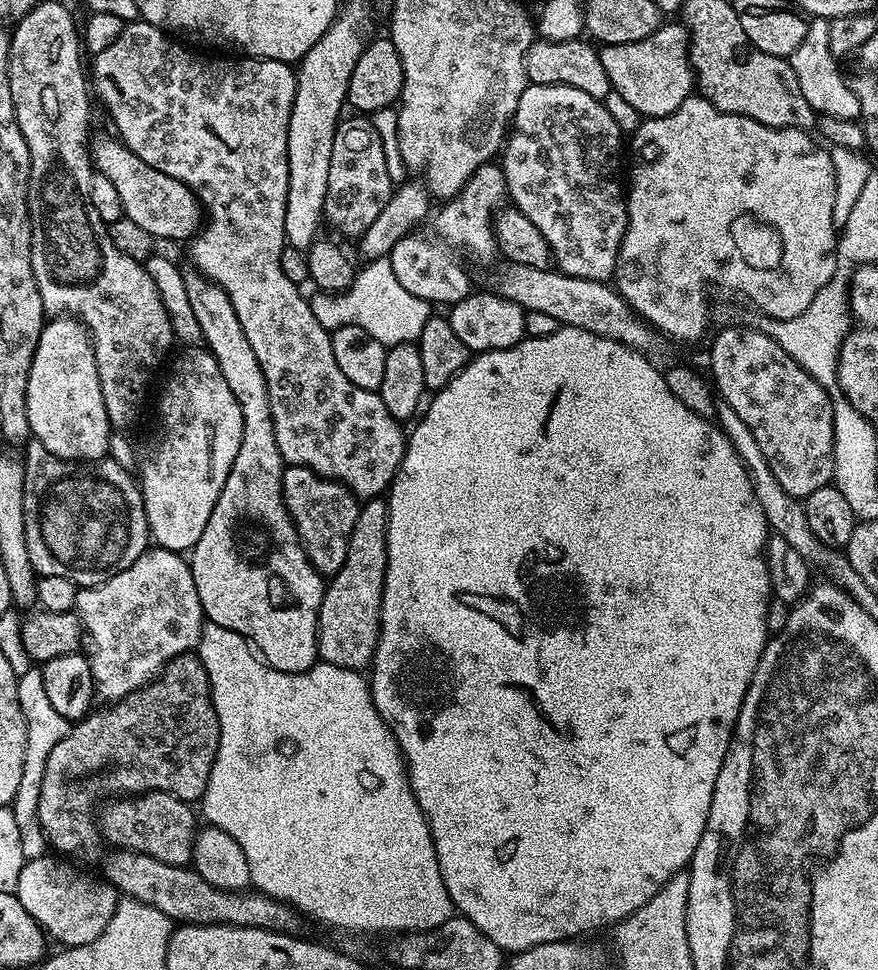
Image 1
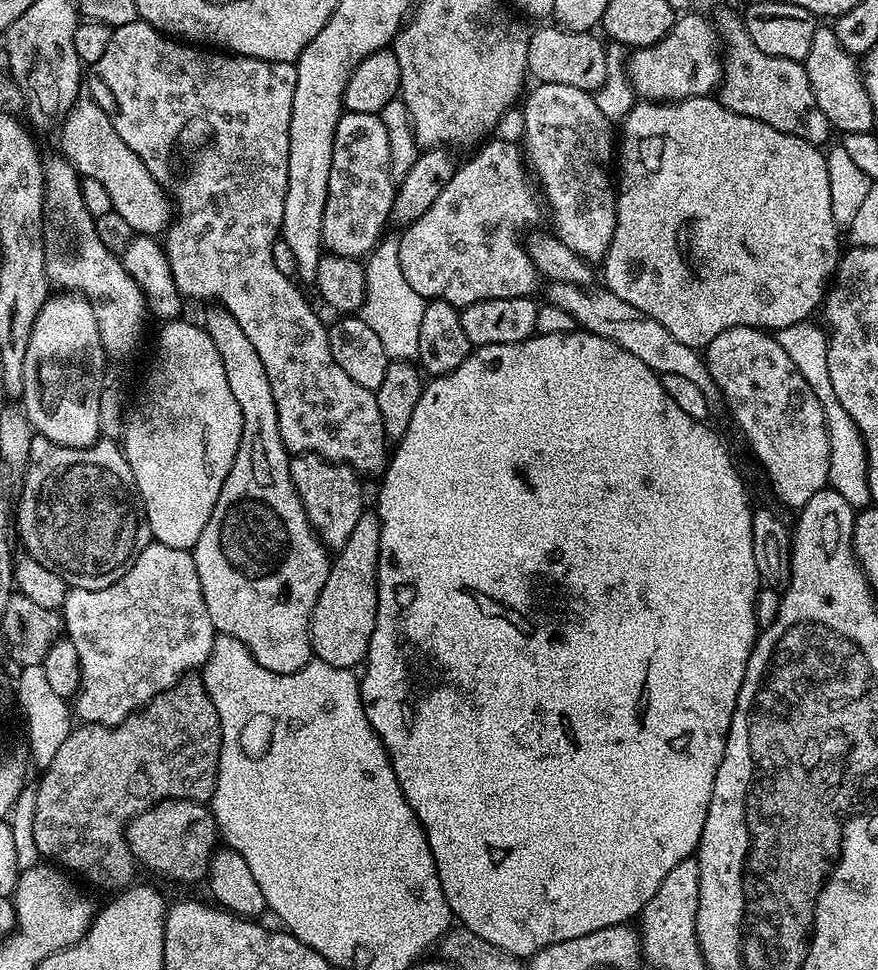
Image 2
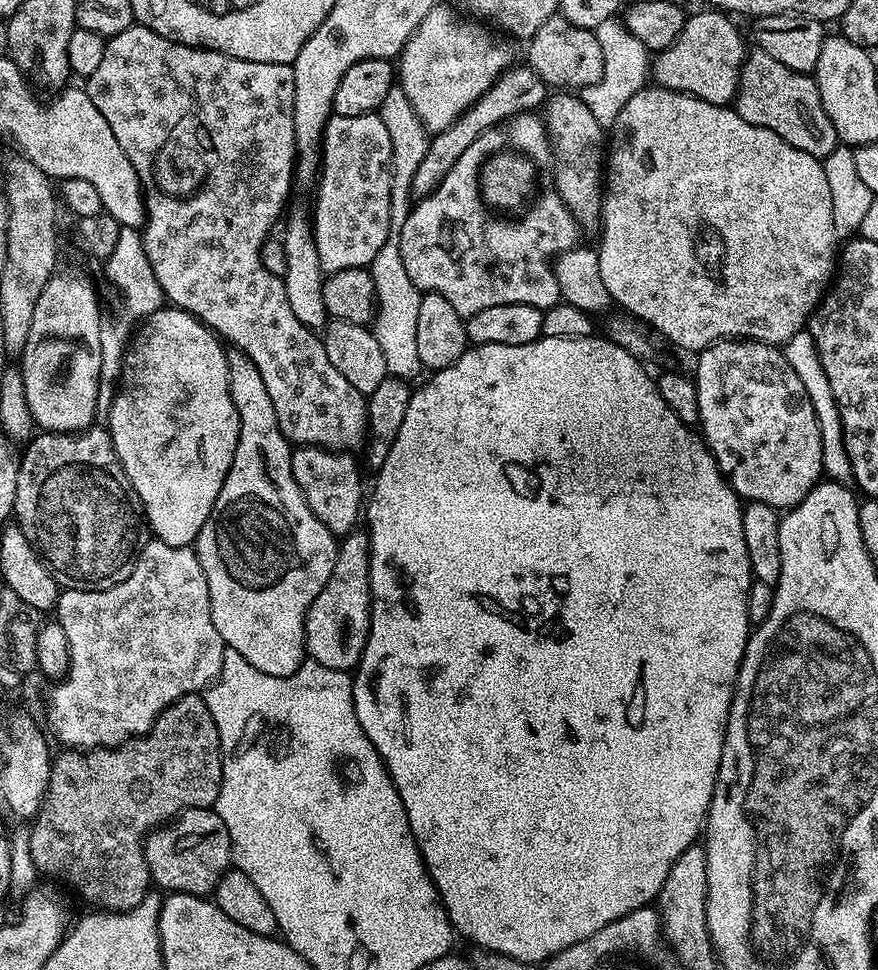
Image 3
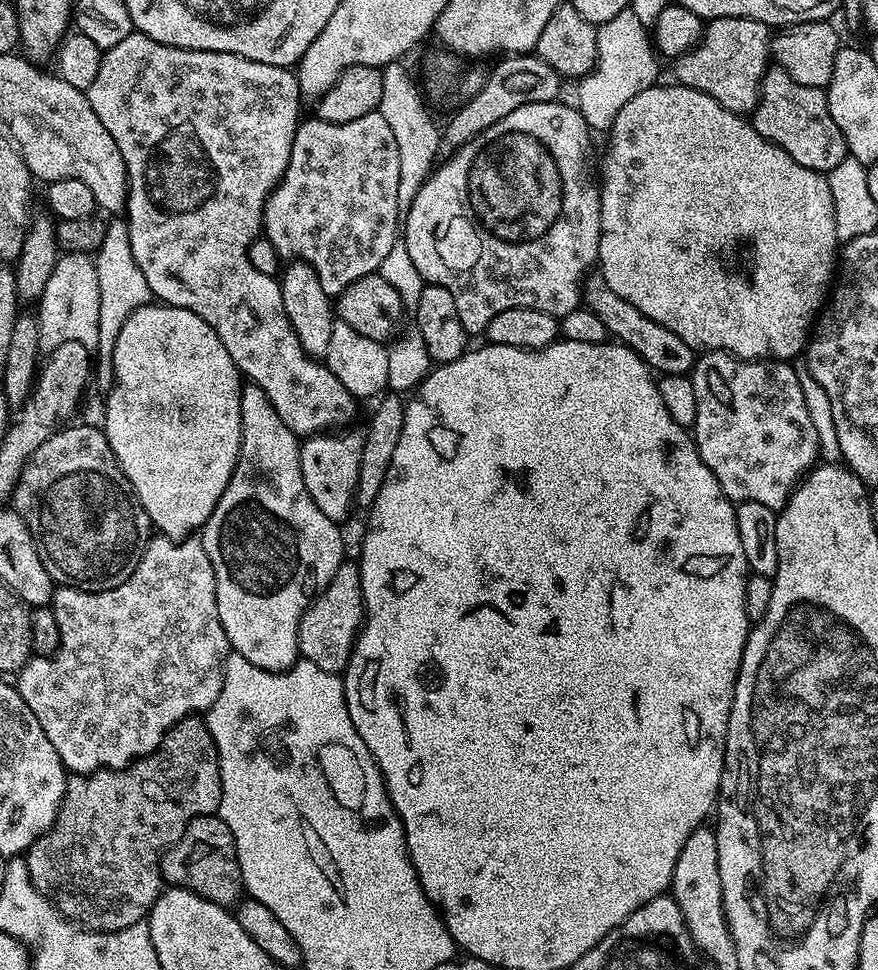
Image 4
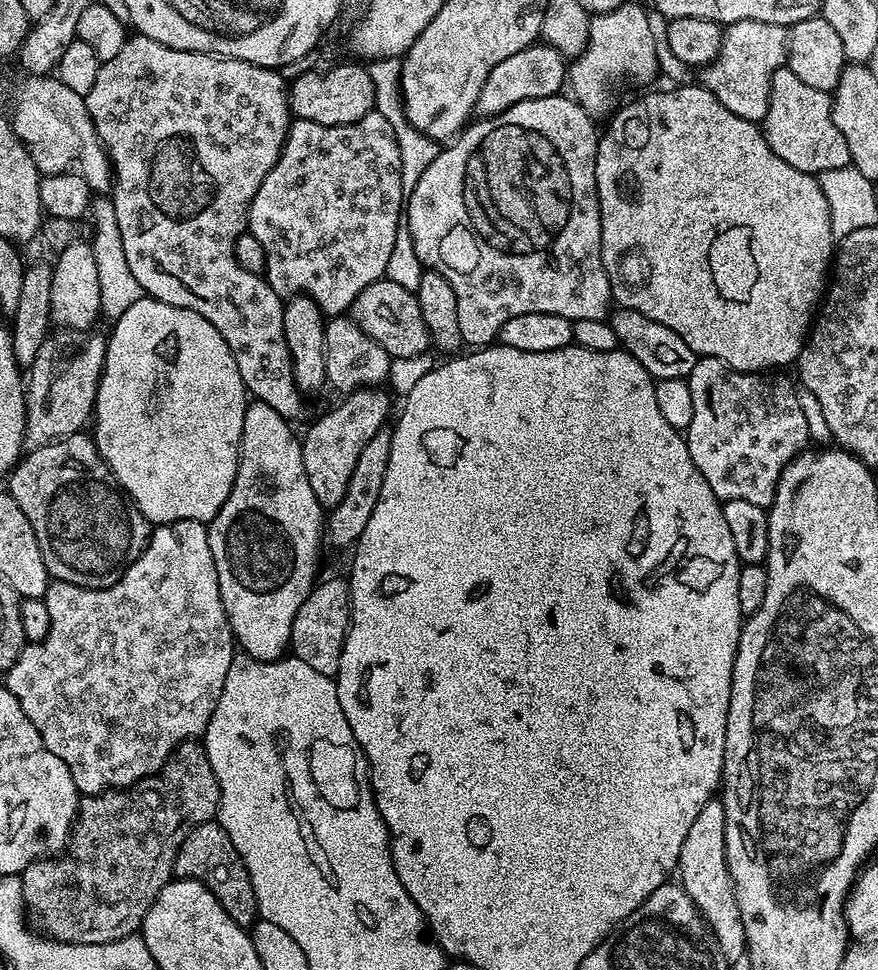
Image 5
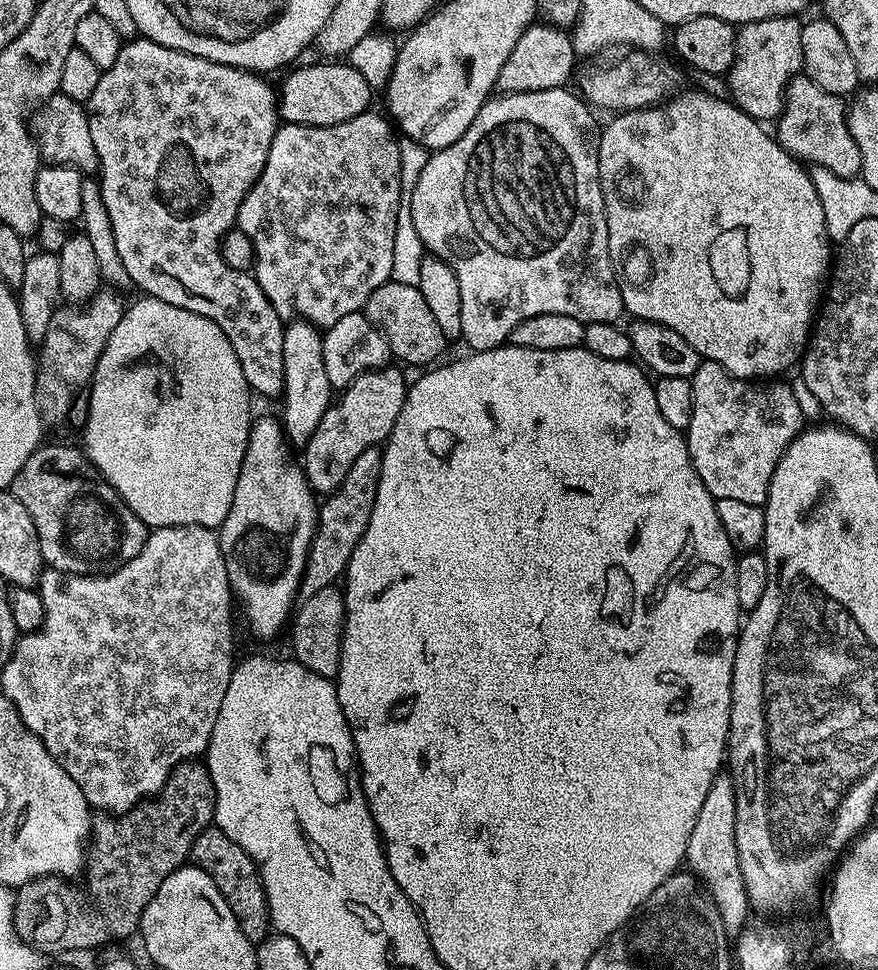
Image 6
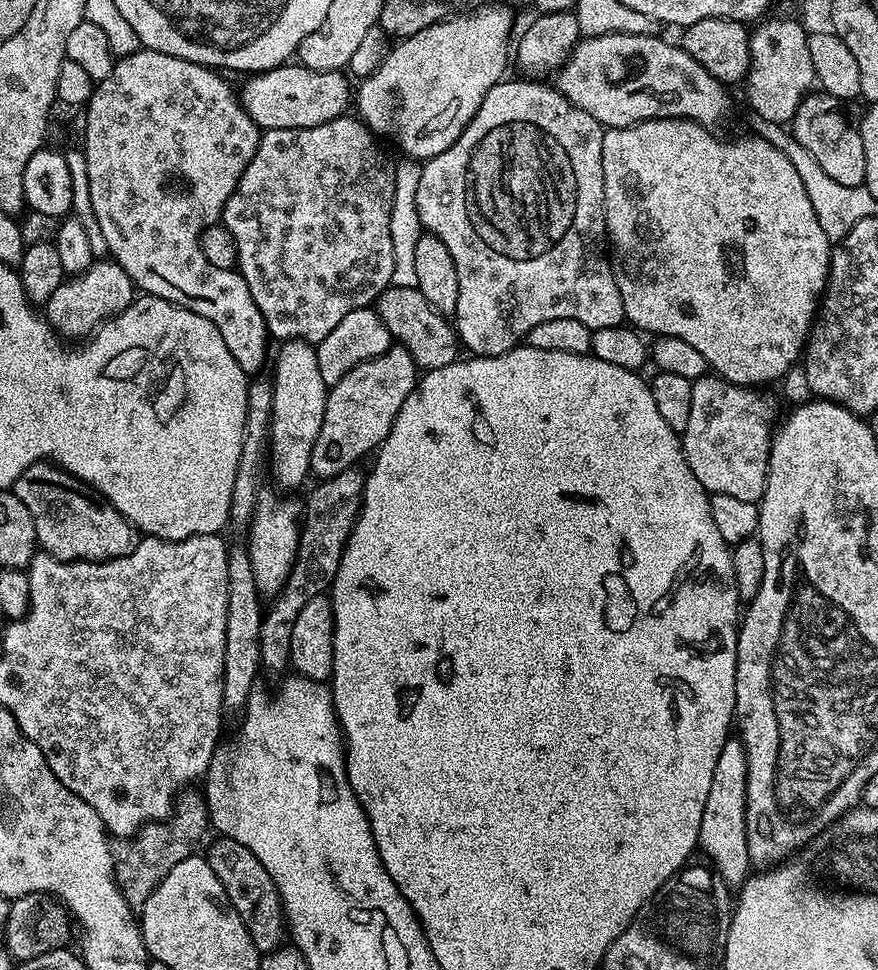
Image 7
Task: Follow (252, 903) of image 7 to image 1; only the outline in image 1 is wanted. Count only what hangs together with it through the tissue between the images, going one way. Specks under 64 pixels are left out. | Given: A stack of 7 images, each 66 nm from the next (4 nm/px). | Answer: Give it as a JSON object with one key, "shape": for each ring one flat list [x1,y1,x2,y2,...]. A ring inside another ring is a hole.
{"shape":[[142,792,139,796,109,799,98,812,98,831,105,841,108,840,117,849,125,852,141,852,150,858,158,858,158,862,166,862,170,866,188,866,192,863,192,847,196,841,198,823,192,813,193,805,180,800,169,792]]}

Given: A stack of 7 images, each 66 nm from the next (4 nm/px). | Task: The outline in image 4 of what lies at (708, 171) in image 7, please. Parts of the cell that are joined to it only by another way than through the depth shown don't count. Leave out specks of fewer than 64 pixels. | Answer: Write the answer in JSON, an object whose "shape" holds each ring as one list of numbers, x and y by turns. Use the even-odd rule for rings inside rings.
{"shape":[[660,82,660,83,657,83,657,84,656,84,656,85,655,85,655,86,653,86,653,87,650,87,650,88,647,88,647,89,646,89,646,90,642,90,642,94,634,94,634,98,630,98,630,102,626,102,626,106,622,106,622,110,621,110,621,112,620,112,620,113,619,113,619,114,618,114,618,118,614,118,614,126,613,126,613,127,612,127,612,128,611,128,611,129,610,129,610,135,609,135,609,136,608,136,608,137,607,137,607,139,608,139,608,138,609,138,609,140,608,140,608,149,606,149,606,150,605,150,605,152,604,152,604,172,603,172,603,168,602,168,602,171,601,171,601,172,600,172,600,173,599,173,599,176,598,176,598,189,599,189,599,188,600,188,600,192,599,192,599,191,598,191,598,199,599,199,599,201,600,201,600,231,599,231,599,233,598,233,598,235,599,235,599,237,600,237,600,255,599,255,599,257,598,257,598,265,599,265,599,264,600,264,600,268,598,268,598,272,599,272,599,275,601,275,601,276,603,276,603,278,604,278,604,282,605,282,605,284,607,284,607,286,608,286,608,288,609,288,609,289,610,289,610,290,614,290,614,294,618,294,618,298,622,298,622,299,623,299,623,300,625,300,625,301,626,301,626,302,630,302,630,306,634,306,634,307,635,307,635,308,636,308,636,309,638,309,638,311,639,311,639,312,641,312,641,313,642,313,642,314,646,314,646,318,650,318,650,319,651,319,651,320,653,320,653,321,654,321,654,322,658,322,658,323,659,323,659,324,661,324,661,325,662,325,662,326,666,326,666,330,670,330,670,331,671,331,671,332,673,332,673,333,674,333,674,334,676,334,676,335,677,335,677,336,678,336,678,338,682,338,682,342,686,342,686,343,687,343,687,344,689,344,689,346,691,346,691,347,692,347,692,349,693,349,693,350,737,350,737,349,736,349,736,348,745,348,745,350,746,350,746,351,748,351,748,352,745,352,745,353,748,353,748,354,751,354,751,355,752,355,752,356,753,356,753,357,756,357,756,358,768,358,768,357,772,357,772,358,775,358,775,359,778,359,778,360,782,360,782,361,785,361,785,362,788,362,788,361,791,361,791,360,792,360,792,359,793,359,793,358,792,358,792,357,791,357,791,356,792,356,792,355,794,355,794,354,795,354,795,352,796,352,796,351,798,351,798,350,799,350,799,348,800,348,800,347,802,347,802,346,803,346,803,344,804,344,804,347,805,347,805,344,806,344,806,340,805,340,805,337,807,337,807,336,808,336,808,335,809,335,809,332,810,332,810,329,811,329,811,328,812,328,812,327,813,327,813,324,814,324,814,320,813,320,813,317,815,317,815,316,816,316,816,315,817,315,817,313,819,313,819,312,820,312,820,311,821,311,821,308,822,308,822,305,823,305,823,304,824,304,824,303,825,303,825,300,826,300,826,297,827,297,827,296,828,296,828,295,829,295,829,292,830,292,830,285,831,285,831,284,832,284,832,283,833,283,833,280,834,280,834,273,835,273,835,272,836,272,836,271,837,271,837,268,838,268,838,239,837,239,837,237,836,237,836,232,835,232,835,206,834,206,834,200,833,200,833,199,832,199,832,197,831,197,831,192,830,192,830,186,829,186,829,185,828,185,828,178,827,178,827,175,825,175,825,173,822,173,822,172,815,172,815,171,814,171,814,170,812,170,812,169,810,169,810,168,807,168,807,167,806,167,806,166,804,166,804,165,802,165,802,164,799,164,799,163,798,163,798,162,796,162,796,161,795,161,795,160,794,160,794,158,792,158,792,157,791,157,791,156,790,156,790,154,789,154,789,153,788,153,788,152,787,152,787,151,786,151,786,150,782,150,782,149,781,149,781,148,780,148,780,147,779,147,779,146,777,146,777,144,772,144,772,143,771,143,771,141,769,141,769,140,768,140,768,139,766,139,766,138,765,138,765,136,763,136,763,135,762,135,762,134,758,134,758,130,754,130,754,126,753,126,753,125,752,125,752,123,750,123,750,122,749,122,749,121,748,121,748,120,747,120,747,119,745,119,745,117,744,117,744,116,743,116,743,115,740,115,740,114,737,114,737,113,735,113,735,112,731,112,731,110,729,110,729,108,723,108,723,106,722,106,722,105,721,105,721,104,720,104,720,103,719,103,719,102,717,102,717,100,715,100,715,99,714,99,714,98,710,98,710,97,709,97,709,96,707,96,707,95,706,95,706,94,702,94,702,93,701,93,701,92,699,92,699,91,698,91,698,90,694,90,694,89,693,89,693,88,687,88,687,87,686,87,686,86,682,86,682,85,681,85,681,84,677,84,677,83,675,83,675,82,667,82,667,83,668,83,668,84,663,84,663,82]]}

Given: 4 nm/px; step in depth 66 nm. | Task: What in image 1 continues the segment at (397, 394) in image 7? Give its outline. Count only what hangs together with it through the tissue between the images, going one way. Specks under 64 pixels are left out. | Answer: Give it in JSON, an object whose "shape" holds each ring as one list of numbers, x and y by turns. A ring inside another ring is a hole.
{"shape":[[289,464,282,474,284,504,300,536,310,562,321,576,331,578,346,562,346,550,354,522,358,522,360,504,350,489,336,480,327,480,306,466]]}

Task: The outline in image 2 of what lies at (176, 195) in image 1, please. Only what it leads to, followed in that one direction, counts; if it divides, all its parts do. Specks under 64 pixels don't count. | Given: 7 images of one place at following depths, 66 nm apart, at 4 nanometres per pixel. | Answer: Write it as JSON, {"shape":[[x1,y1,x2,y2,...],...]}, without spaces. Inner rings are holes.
{"shape":[[90,98,77,99,62,121,60,148,65,160,75,166,81,177,102,182,110,194,112,211,130,222,133,233,155,237,167,229,174,216,174,205,167,192,142,166,142,158,118,138,118,130,110,126,110,118]]}

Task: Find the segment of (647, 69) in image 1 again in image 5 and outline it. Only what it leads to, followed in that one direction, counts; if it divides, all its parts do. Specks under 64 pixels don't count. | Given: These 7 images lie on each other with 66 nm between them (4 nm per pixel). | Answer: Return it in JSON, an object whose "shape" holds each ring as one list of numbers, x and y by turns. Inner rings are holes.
{"shape":[[743,20,724,28,722,46,711,62,699,69,699,83,710,90,738,118,763,121,770,102,774,74,785,67,788,58,788,28,774,22]]}

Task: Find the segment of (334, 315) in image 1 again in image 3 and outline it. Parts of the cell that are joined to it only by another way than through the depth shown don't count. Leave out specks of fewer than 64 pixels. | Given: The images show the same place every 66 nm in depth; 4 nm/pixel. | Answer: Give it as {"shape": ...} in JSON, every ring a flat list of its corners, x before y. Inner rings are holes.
{"shape":[[389,238,378,250,378,254,373,258,370,265,372,281,376,287,375,315,380,320,379,331,385,337,393,336,396,340,381,339,382,354,386,354,386,366,389,376,399,376,401,378,413,378,422,372,422,365,418,358,418,342,412,338,416,335,418,326,418,302,421,298,421,291,410,282,410,274,406,274,406,266,402,266,402,250,400,241,396,238]]}

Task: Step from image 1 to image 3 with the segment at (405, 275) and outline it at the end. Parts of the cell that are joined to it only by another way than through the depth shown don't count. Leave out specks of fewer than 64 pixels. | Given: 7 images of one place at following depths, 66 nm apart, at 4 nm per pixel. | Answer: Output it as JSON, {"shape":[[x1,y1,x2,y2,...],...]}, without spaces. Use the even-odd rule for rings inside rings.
{"shape":[[536,114,516,115,502,130,492,127,471,143,432,195,415,201,412,213,398,224,402,266,406,266,410,282,421,293,442,294,465,318,486,306,525,304,543,310,561,303,550,261,578,244,578,225,556,189,552,149,543,119]]}

